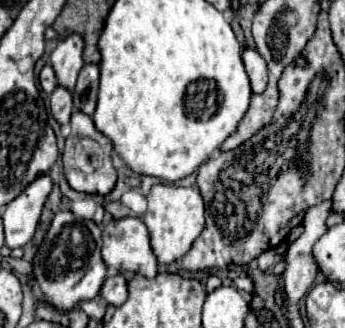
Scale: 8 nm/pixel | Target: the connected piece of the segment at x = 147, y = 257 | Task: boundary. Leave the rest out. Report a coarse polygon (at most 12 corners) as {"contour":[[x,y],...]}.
{"contour":[[138,217],[102,225],[102,259],[120,273],[158,273]]}

